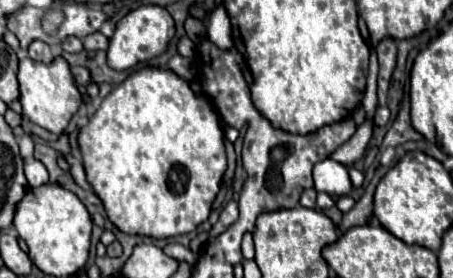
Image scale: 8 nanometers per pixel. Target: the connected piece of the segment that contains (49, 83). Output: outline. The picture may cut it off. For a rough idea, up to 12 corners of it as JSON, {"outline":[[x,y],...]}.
{"outline":[[19,61],[23,119],[59,135],[81,105],[69,63]]}

